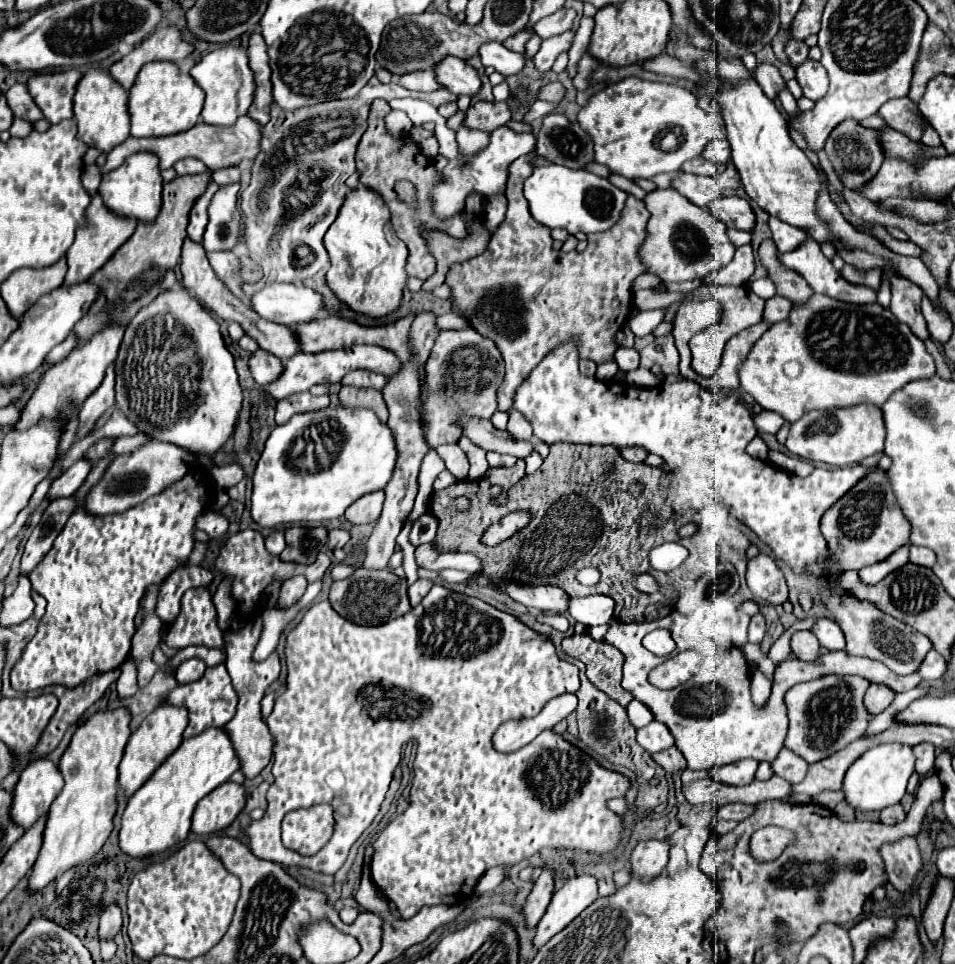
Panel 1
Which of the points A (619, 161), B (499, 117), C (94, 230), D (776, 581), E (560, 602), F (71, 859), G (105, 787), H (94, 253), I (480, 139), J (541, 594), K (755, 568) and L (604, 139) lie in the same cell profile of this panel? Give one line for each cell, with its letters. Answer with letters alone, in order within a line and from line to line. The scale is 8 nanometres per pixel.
A L
B
C H
D K
E J
F G
I

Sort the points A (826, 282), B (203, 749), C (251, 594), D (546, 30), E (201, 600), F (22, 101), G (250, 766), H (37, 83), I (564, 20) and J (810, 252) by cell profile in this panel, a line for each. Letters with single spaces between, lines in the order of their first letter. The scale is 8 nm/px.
A J
B
C
D I
E
F
G
H

